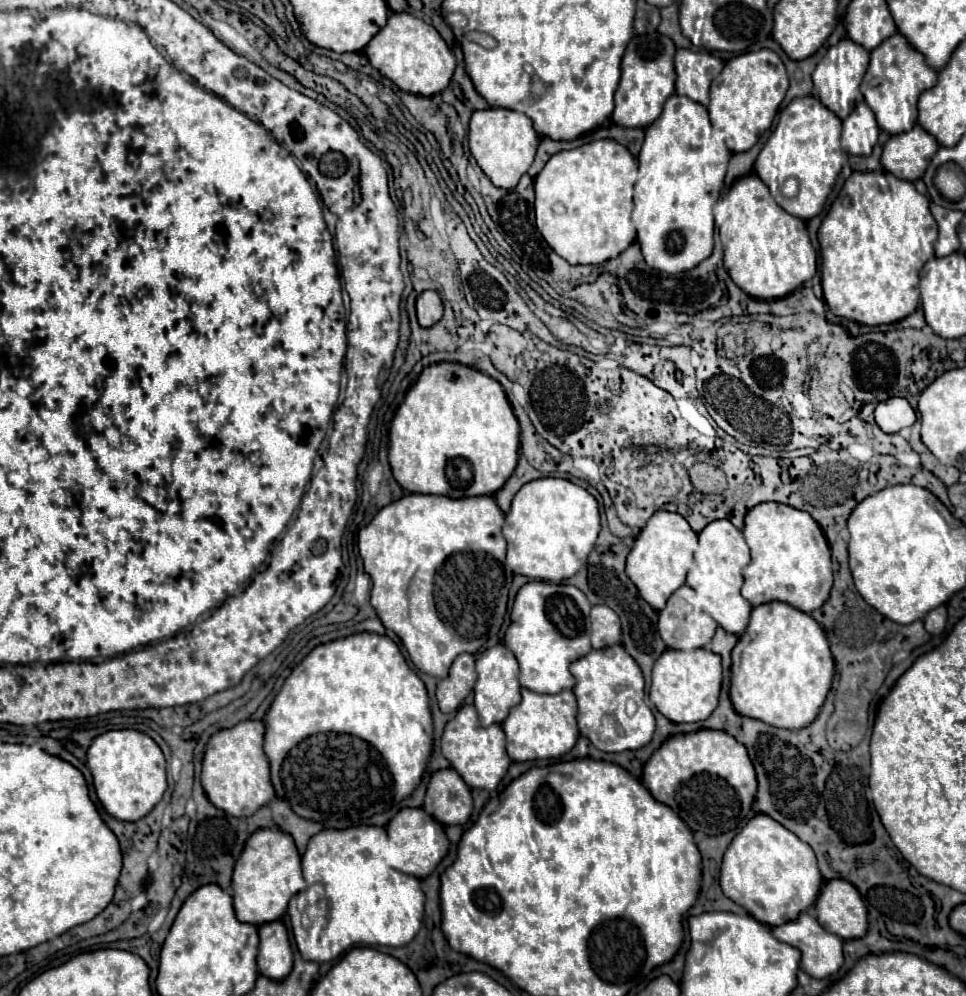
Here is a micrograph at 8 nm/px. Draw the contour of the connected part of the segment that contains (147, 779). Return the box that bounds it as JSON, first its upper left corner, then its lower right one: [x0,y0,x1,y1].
[87,729,167,821]

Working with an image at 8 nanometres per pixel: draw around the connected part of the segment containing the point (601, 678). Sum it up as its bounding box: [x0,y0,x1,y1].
[571,645,655,753]

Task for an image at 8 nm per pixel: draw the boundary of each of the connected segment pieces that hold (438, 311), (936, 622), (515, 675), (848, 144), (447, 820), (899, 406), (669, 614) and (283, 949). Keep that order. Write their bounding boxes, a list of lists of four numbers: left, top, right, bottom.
[[417,291,443,327],[923,605,947,635],[475,645,521,727],[841,103,879,157],[423,769,473,825],[875,397,917,433],[659,585,717,651],[259,921,293,979]]

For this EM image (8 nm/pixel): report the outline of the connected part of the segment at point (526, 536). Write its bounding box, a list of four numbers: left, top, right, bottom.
[503,477,599,583]

